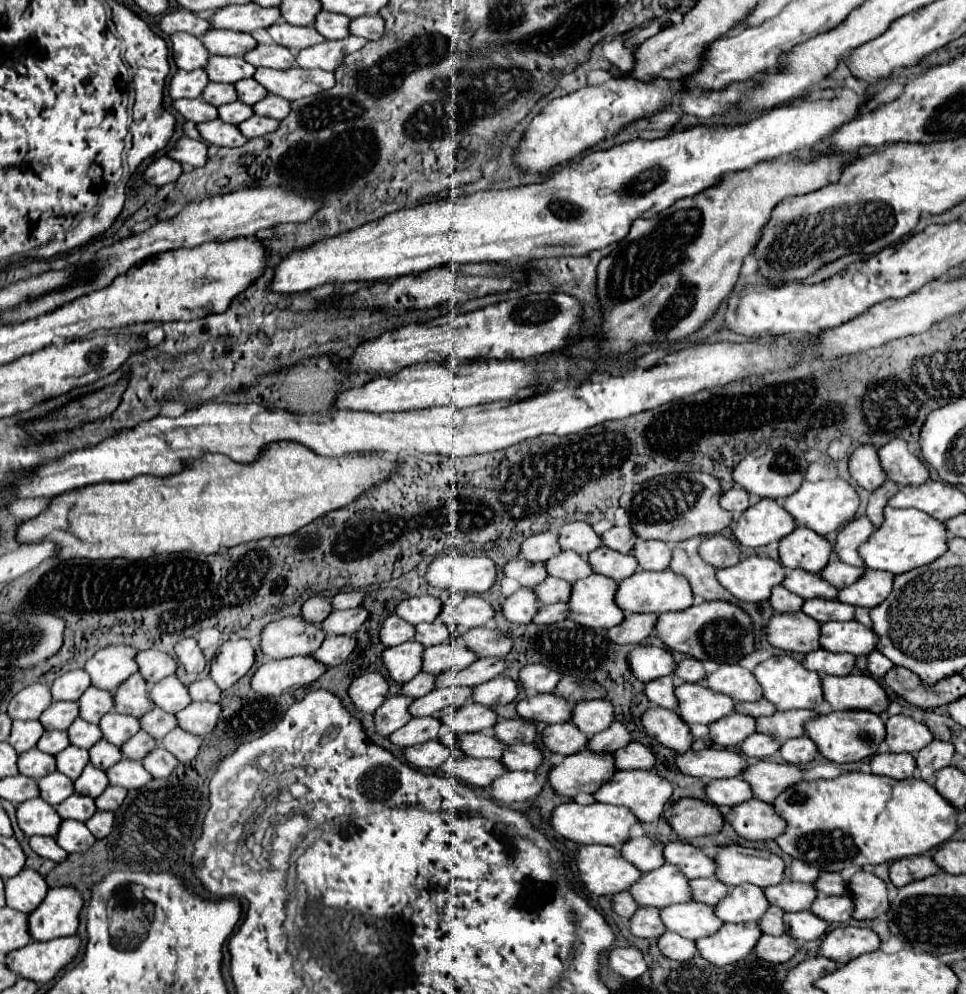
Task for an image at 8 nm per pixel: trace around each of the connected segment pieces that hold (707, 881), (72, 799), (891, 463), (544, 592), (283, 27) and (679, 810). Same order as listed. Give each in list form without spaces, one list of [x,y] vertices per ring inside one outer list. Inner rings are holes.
[[[697,878],[689,884],[693,888],[693,900],[711,906],[715,906],[715,902],[719,902],[719,898],[723,898],[723,894],[727,894],[729,890],[729,886],[723,886],[723,882],[719,882],[717,878]]]
[[[73,794],[73,796],[69,796],[65,802],[61,802],[57,806],[57,812],[65,820],[73,818],[73,820],[79,820],[79,822],[87,822],[97,812],[97,806],[95,806],[93,798]]]
[[[895,438],[879,448],[881,466],[887,472],[887,478],[907,486],[907,484],[923,484],[929,480],[929,468],[923,460],[913,454],[905,440]]]
[[[547,578],[535,588],[535,594],[541,604],[555,604],[555,602],[567,602],[571,598],[571,584],[563,582],[559,578]]]
[[[277,22],[273,24],[271,28],[267,28],[267,32],[271,34],[271,38],[281,44],[281,46],[287,46],[289,50],[293,52],[299,52],[303,48],[309,48],[309,46],[315,46],[315,44],[321,44],[325,38],[315,30],[315,26],[305,26],[305,28],[299,28],[299,26],[293,26],[289,22]]]
[[[681,798],[673,804],[669,824],[681,840],[689,840],[695,836],[721,832],[723,816],[717,806],[711,806],[711,802],[703,802],[697,798]]]

